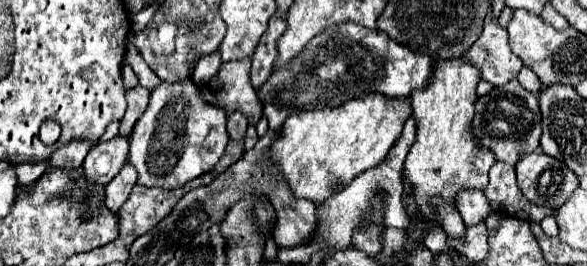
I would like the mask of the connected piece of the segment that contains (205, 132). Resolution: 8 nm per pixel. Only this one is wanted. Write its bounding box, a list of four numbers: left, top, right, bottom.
[128,77,228,189]

